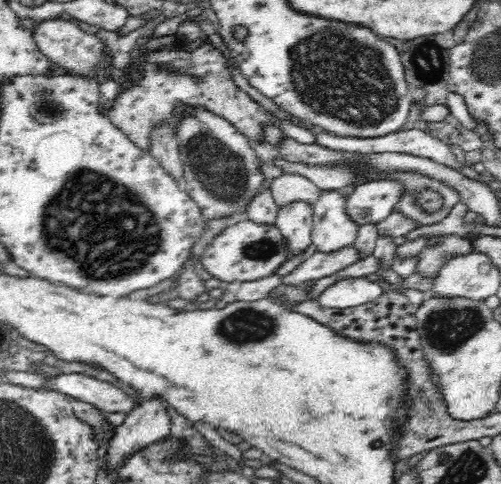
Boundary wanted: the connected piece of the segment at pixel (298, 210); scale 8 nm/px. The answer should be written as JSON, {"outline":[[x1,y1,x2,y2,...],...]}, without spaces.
{"outline":[[304,199,279,206,275,223,290,238,295,254,300,254,311,244,313,218,313,204]]}

